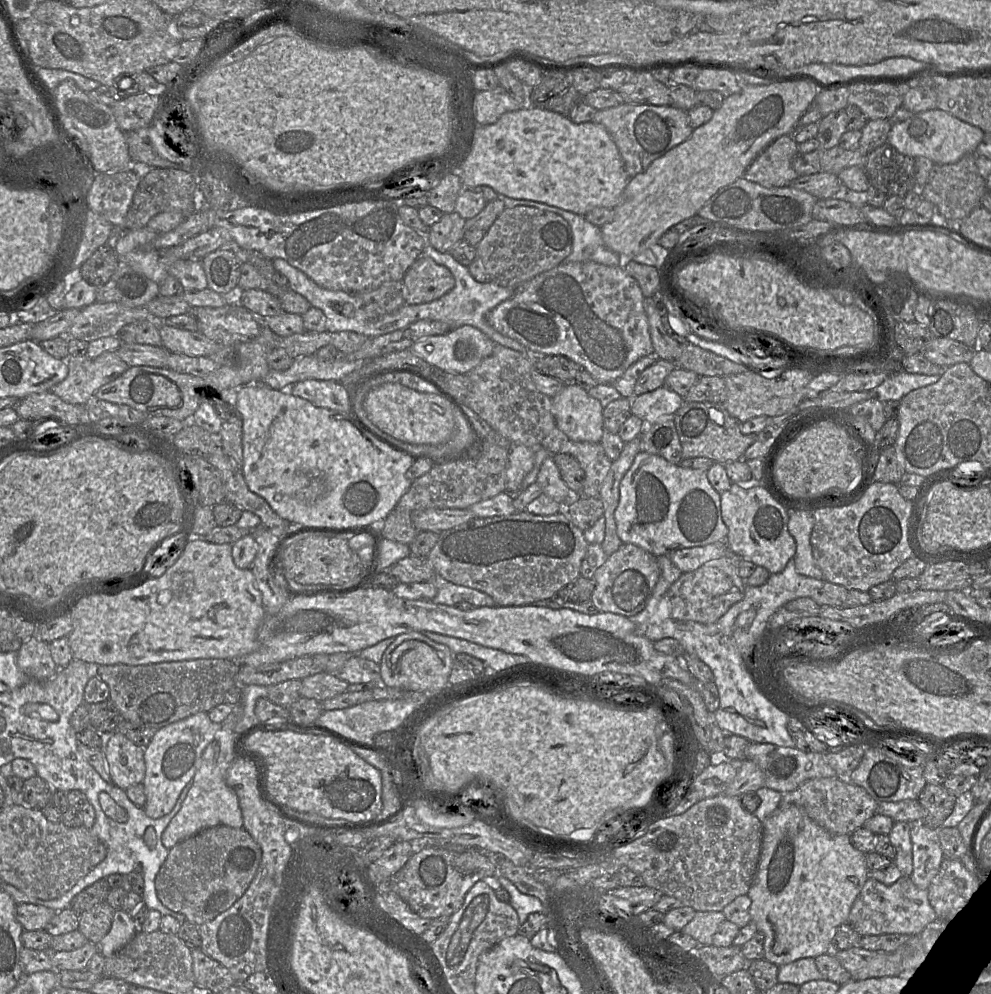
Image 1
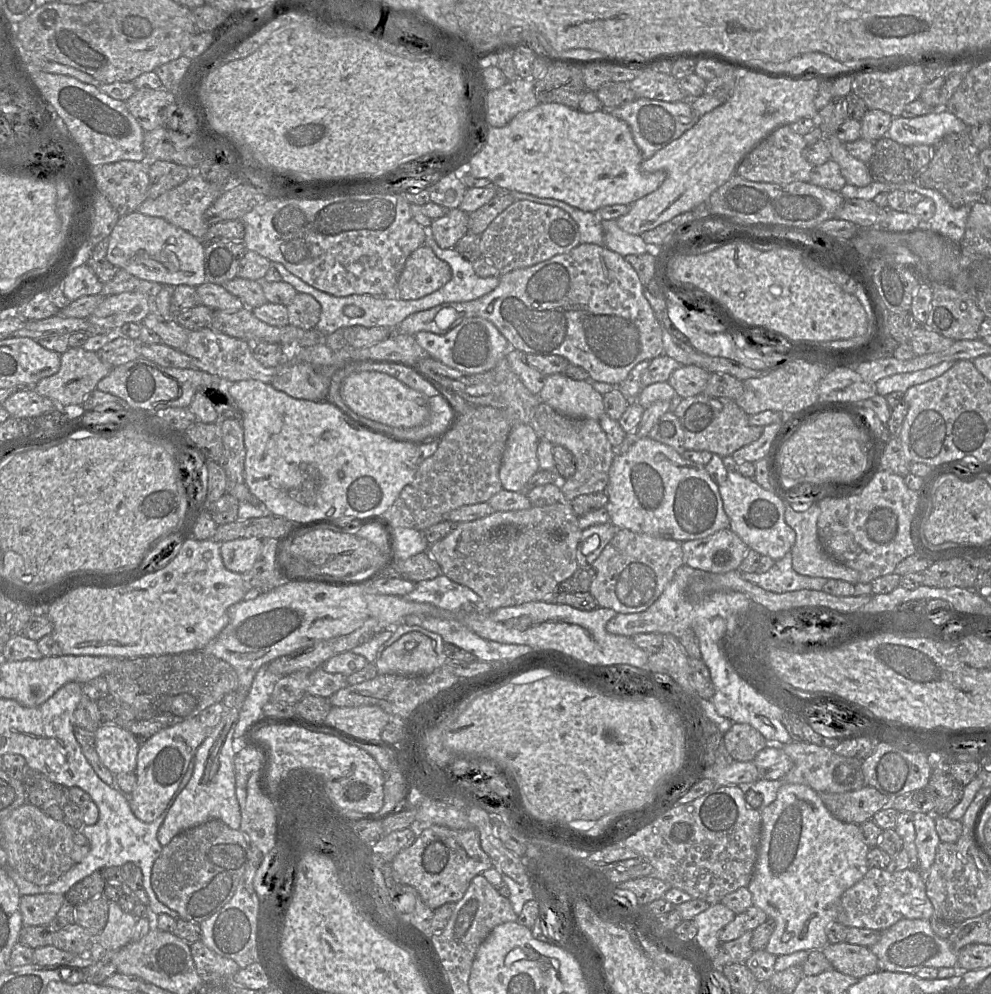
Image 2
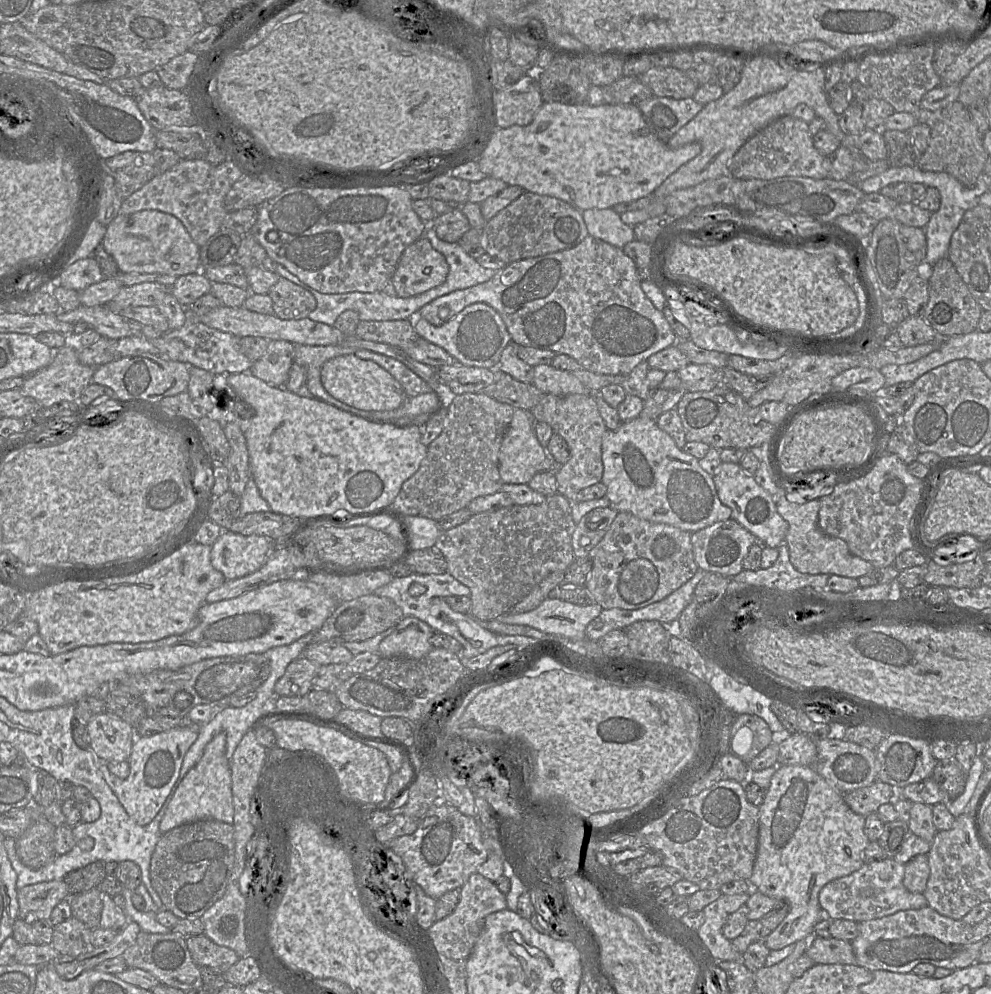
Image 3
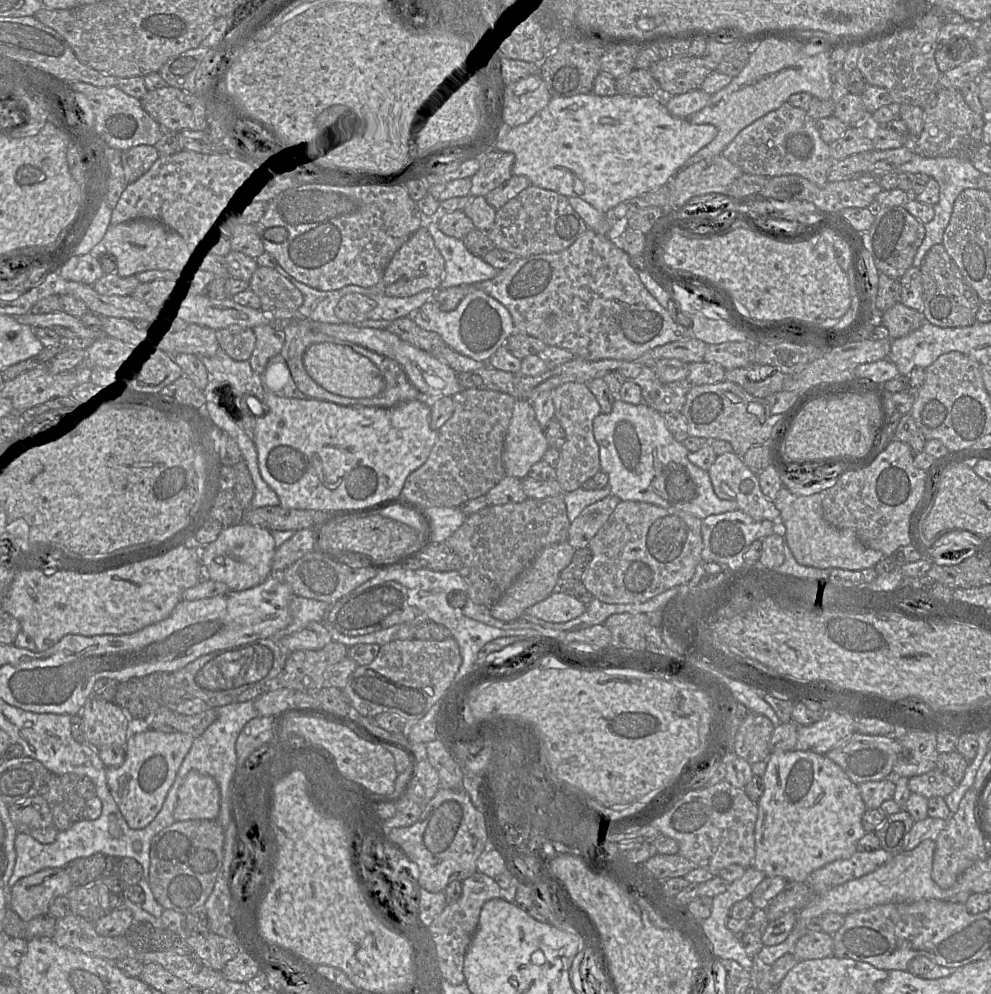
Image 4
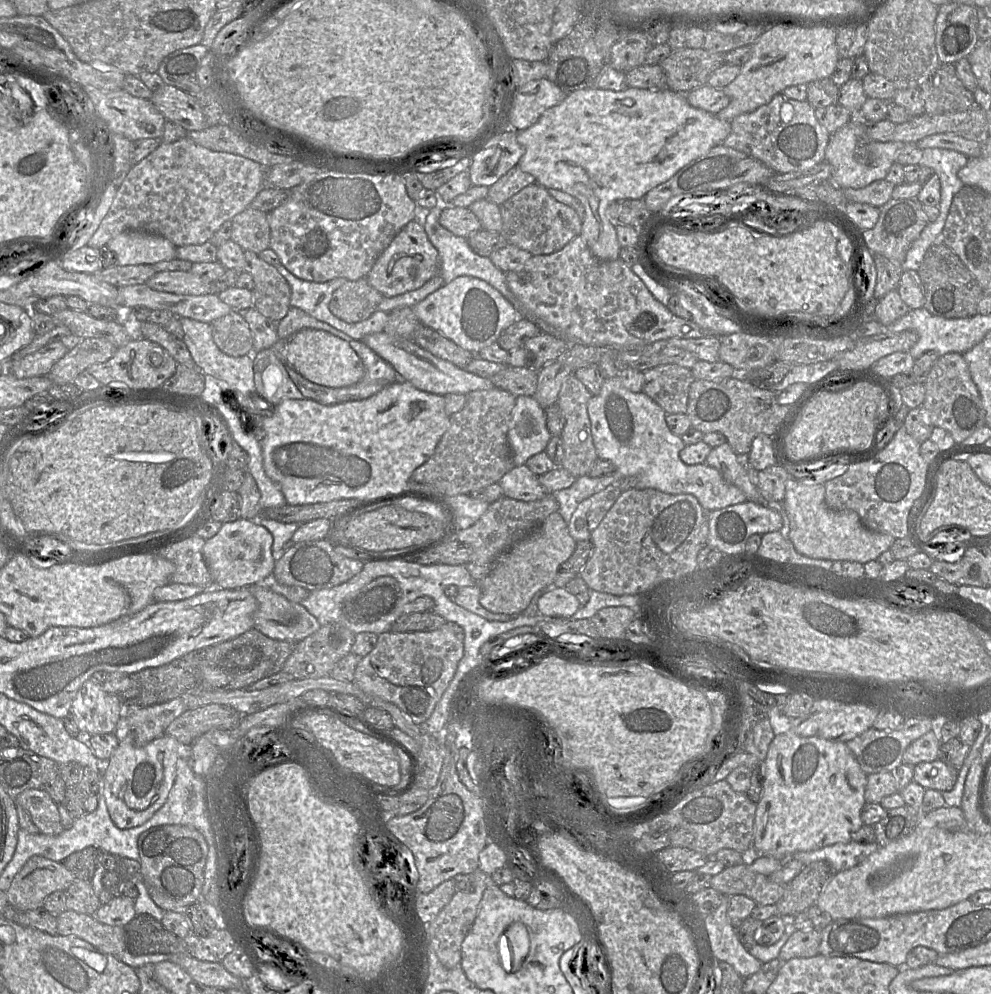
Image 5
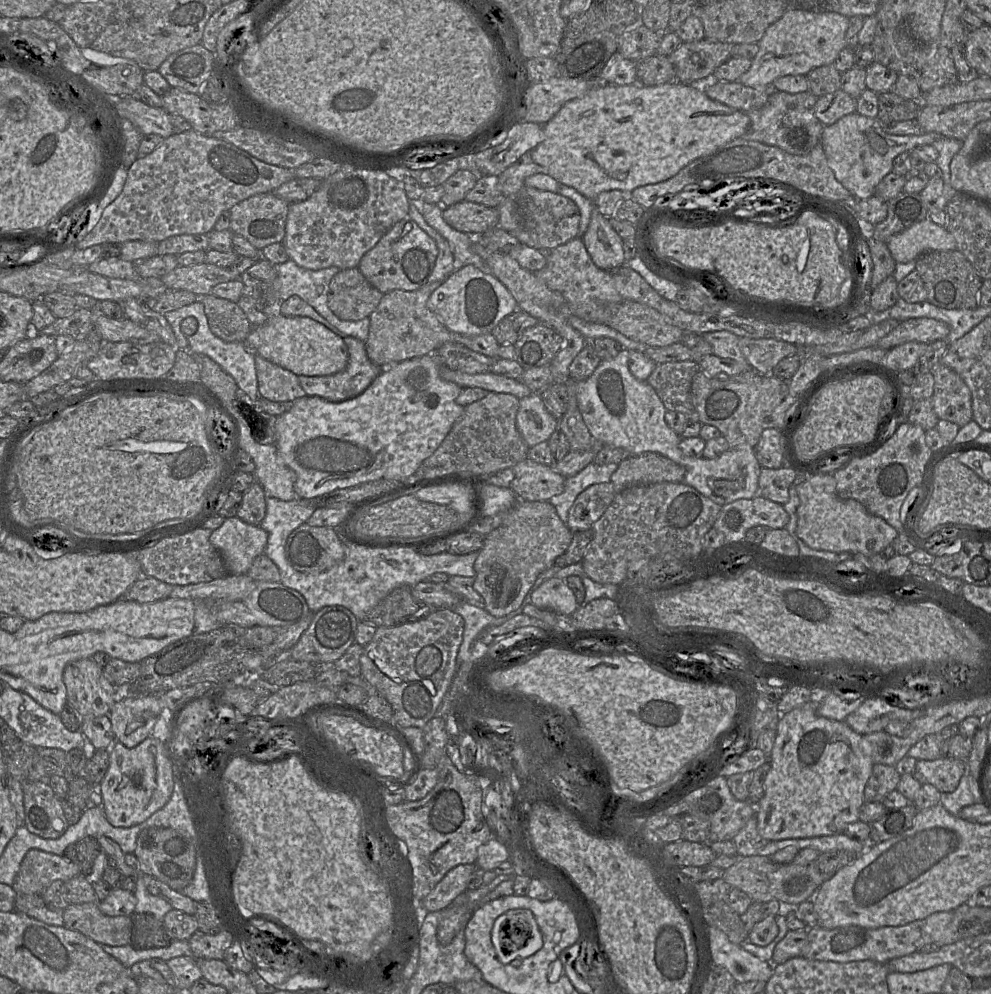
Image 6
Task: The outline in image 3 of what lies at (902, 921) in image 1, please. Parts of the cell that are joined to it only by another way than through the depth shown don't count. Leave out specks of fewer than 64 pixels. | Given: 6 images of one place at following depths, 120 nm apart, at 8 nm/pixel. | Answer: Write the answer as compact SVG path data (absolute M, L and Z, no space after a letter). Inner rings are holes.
M886 858L864 863L857 871L827 883L819 893L819 904L828 916L857 923L879 919L902 910L921 909L928 906L923 893L912 893L903 884L905 864Z

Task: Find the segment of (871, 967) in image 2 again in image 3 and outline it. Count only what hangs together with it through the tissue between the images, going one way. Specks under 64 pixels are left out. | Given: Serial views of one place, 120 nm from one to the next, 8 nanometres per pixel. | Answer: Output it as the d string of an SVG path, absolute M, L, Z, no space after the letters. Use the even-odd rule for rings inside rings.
M817 936L805 953L818 964L857 964L851 942L833 937Z

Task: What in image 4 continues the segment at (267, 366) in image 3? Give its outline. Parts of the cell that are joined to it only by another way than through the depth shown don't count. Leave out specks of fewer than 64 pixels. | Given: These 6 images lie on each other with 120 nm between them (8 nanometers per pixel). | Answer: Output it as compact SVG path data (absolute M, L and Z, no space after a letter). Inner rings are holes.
M258 325L253 328L256 345L248 360L256 374L263 374L270 361L280 354L285 342L285 334L279 325Z

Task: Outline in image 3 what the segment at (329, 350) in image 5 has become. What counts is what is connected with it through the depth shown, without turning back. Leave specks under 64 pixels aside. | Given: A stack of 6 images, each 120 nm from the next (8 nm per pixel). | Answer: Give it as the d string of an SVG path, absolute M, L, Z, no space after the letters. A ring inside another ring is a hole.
M354 354L340 355L326 361L321 368L321 382L332 397L360 410L394 410L406 397L401 384L388 371L377 363L360 359Z

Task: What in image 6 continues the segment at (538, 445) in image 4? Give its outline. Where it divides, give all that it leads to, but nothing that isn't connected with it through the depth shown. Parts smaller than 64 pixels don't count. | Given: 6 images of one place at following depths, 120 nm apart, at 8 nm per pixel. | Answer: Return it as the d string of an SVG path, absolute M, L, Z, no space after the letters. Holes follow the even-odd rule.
M539 393L521 398L516 415L517 429L529 448L548 441L559 428L559 420L551 415Z

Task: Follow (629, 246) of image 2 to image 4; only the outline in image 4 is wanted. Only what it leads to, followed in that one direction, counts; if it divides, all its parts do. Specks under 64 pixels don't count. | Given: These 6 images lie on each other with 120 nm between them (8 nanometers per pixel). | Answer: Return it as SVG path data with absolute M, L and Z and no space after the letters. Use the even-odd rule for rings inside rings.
M579 197L567 198L588 228L600 235L607 235L611 240L618 241L619 236L628 228L627 217L616 219L613 209L604 214Z

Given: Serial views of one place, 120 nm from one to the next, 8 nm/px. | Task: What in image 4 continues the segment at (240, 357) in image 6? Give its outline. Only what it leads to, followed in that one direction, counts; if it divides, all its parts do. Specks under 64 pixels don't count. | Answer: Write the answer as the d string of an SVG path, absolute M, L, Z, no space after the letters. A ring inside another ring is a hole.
M221 348L217 350L215 355L211 357L200 357L200 360L207 369L209 380L211 379L219 383L224 383L224 386L228 389L228 392L224 393L226 394L224 397L232 397L232 394L236 393L239 396L254 395L259 401L264 401L265 389L263 386L262 377L252 370L248 360L233 360Z

